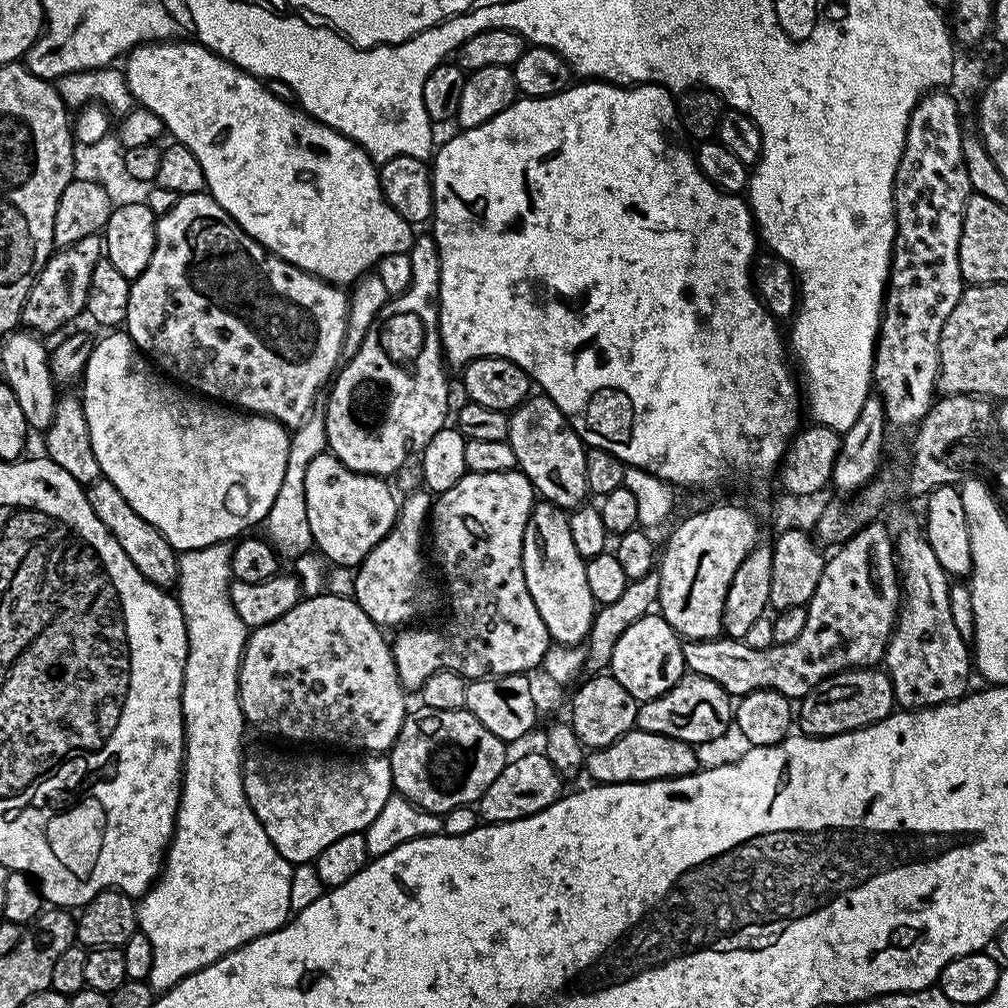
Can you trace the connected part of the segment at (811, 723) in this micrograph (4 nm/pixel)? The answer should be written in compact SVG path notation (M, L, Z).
M879 667L851 668L826 678L798 704L798 728L806 736L833 736L885 720L894 711L894 690L887 671Z

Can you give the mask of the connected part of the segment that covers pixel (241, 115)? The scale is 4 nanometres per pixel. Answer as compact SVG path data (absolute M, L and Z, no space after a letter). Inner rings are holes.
M149 42L147 44L137 44L131 52L127 53L126 59L122 64L122 71L129 90L132 92L132 99L141 108L149 108L158 118L162 118L167 135L175 143L184 144L198 158L204 171L204 182L207 191L254 238L259 244L272 252L278 258L314 274L318 278L328 281L330 284L337 286L352 286L364 273L371 273L375 269L377 262L386 258L386 254L398 254L399 252L408 252L411 249L414 239L414 228L386 202L382 194L380 185L380 173L375 160L371 160L366 150L362 150L350 138L338 134L330 126L318 122L313 116L293 106L287 100L274 98L270 90L257 77L252 76L249 72L243 72L241 68L234 67L229 60L223 60L218 54L214 54L208 48L202 47L195 42Z

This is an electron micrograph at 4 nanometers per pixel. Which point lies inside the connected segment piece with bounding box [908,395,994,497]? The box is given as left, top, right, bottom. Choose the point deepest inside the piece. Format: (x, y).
(952, 419)

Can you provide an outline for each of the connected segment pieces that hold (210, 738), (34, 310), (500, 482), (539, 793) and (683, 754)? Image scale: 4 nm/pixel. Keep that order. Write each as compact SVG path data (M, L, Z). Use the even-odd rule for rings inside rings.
M228 542L202 546L189 552L179 553L176 562L177 577L174 588L178 593L180 609L186 622L186 638L188 639L188 657L186 658L186 666L184 667L184 685L182 686L184 767L182 769L182 783L180 785L180 805L176 811L176 831L172 833L172 843L168 845L166 859L160 869L160 876L148 891L139 897L136 909L139 931L144 932L146 938L150 938L150 946L154 946L154 966L150 966L150 974L147 981L148 985L152 987L153 993L156 994L169 992L174 985L182 982L182 978L186 978L190 974L194 974L198 970L202 970L206 966L218 962L218 958L230 954L236 948L242 947L246 942L250 942L262 934L270 934L274 930L283 928L294 912L290 902L290 884L294 866L286 858L282 858L282 854L278 854L274 842L270 842L270 838L266 834L262 822L258 822L258 818L246 798L246 790L244 789L244 769L242 765L246 755L246 749L244 749L244 728L246 729L246 721L242 714L240 699L238 698L238 674L240 673L242 654L244 653L244 647L248 641L250 630L244 625L242 618L238 618L238 610L234 610L232 599L228 593L230 581L232 580L232 549L233 545Z
M99 235L78 238L78 242L57 247L49 256L46 266L42 266L26 298L22 313L23 327L36 334L56 332L76 315L81 315L86 306L86 294L90 290L94 266L98 266L101 258L102 240Z
M513 470L511 472L499 472L498 474L478 474L477 472L465 472L464 477L450 490L439 493L431 505L430 513L430 534L432 530L432 556L436 559L436 564L440 567L440 572L444 575L444 584L448 587L448 608L452 613L448 616L448 621L441 628L412 628L414 626L404 626L396 633L396 637L391 637L390 647L394 666L398 672L400 684L405 690L419 690L430 678L430 674L439 672L456 672L464 677L465 681L481 680L487 676L518 676L531 673L531 668L539 669L544 663L544 655L550 643L550 637L546 630L546 622L542 622L542 614L538 614L538 606L534 606L534 598L530 598L530 590L526 590L526 574L524 573L524 563L522 554L524 553L524 531L528 525L528 519L532 513L532 505L537 503L538 493L532 487L532 481L525 478L523 472Z
M543 751L528 752L525 756L513 755L508 765L490 782L486 794L478 802L478 812L485 821L505 824L508 820L521 820L527 816L538 814L546 810L562 795L562 778L550 766L550 758L544 756Z
M635 727L631 732L622 734L618 742L610 746L593 748L586 756L586 772L597 784L633 784L634 782L654 782L669 780L679 776L689 776L697 771L697 749L678 738L666 738L666 734L650 734Z

